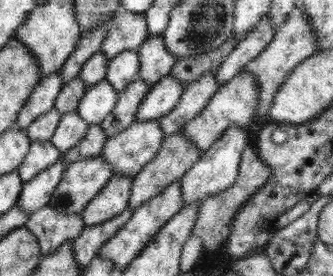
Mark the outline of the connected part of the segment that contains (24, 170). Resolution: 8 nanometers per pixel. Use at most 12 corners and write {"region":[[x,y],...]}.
{"region":[[35,141],[18,168],[27,183],[62,153],[50,141]]}

